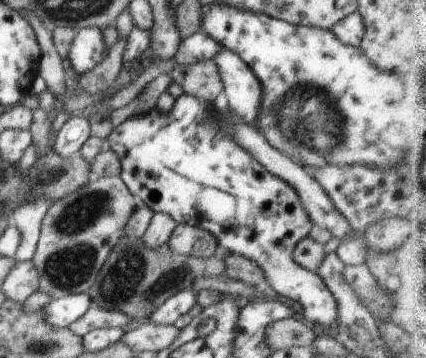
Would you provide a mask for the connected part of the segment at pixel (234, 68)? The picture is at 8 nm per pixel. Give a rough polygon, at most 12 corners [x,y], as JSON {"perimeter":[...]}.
{"perimeter":[[222,45],[212,58],[228,108],[256,128],[262,86]]}

